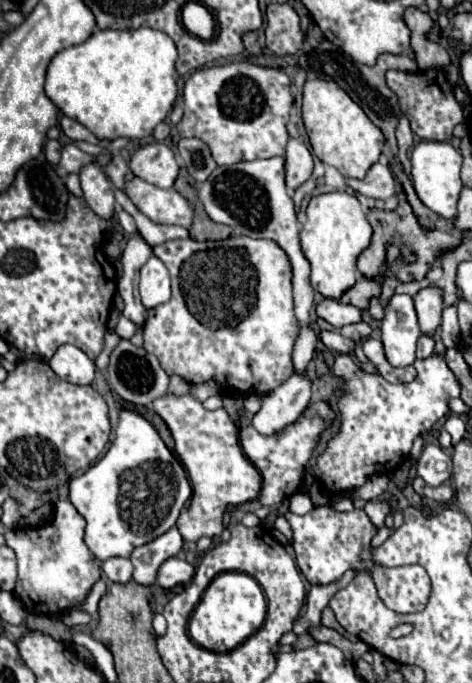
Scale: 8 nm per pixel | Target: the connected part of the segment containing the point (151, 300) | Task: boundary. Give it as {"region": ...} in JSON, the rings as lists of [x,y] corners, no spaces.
{"region":[[[154,255],[140,269],[140,297],[146,309],[158,307],[170,299],[168,269]]]}

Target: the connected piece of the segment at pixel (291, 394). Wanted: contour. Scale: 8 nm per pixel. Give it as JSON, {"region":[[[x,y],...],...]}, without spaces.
{"region":[[[292,373],[280,387],[262,397],[262,409],[254,415],[252,425],[262,435],[272,435],[294,423],[308,407],[312,397],[312,379],[306,373]]]}

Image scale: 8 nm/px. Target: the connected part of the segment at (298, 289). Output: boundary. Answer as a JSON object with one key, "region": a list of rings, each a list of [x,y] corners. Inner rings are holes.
{"region":[[[268,157],[268,159],[254,159],[254,161],[240,161],[234,165],[216,167],[212,175],[200,185],[200,201],[204,203],[204,209],[208,217],[214,223],[230,225],[238,233],[254,237],[254,239],[272,239],[276,241],[290,257],[292,263],[292,285],[294,285],[294,305],[296,305],[296,317],[300,321],[300,335],[294,345],[294,369],[306,371],[314,349],[316,349],[316,333],[308,329],[308,313],[314,305],[314,291],[310,285],[310,263],[304,257],[300,249],[300,223],[296,219],[296,211],[292,205],[292,199],[286,191],[284,183],[284,159],[282,157]]]}

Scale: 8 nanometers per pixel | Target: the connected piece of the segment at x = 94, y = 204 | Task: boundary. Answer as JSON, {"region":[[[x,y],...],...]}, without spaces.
{"region":[[[90,163],[86,167],[82,167],[80,171],[80,185],[84,191],[84,199],[88,203],[88,207],[106,221],[114,219],[114,189],[110,187],[112,183],[108,181],[108,177],[104,175],[104,171]]]}

